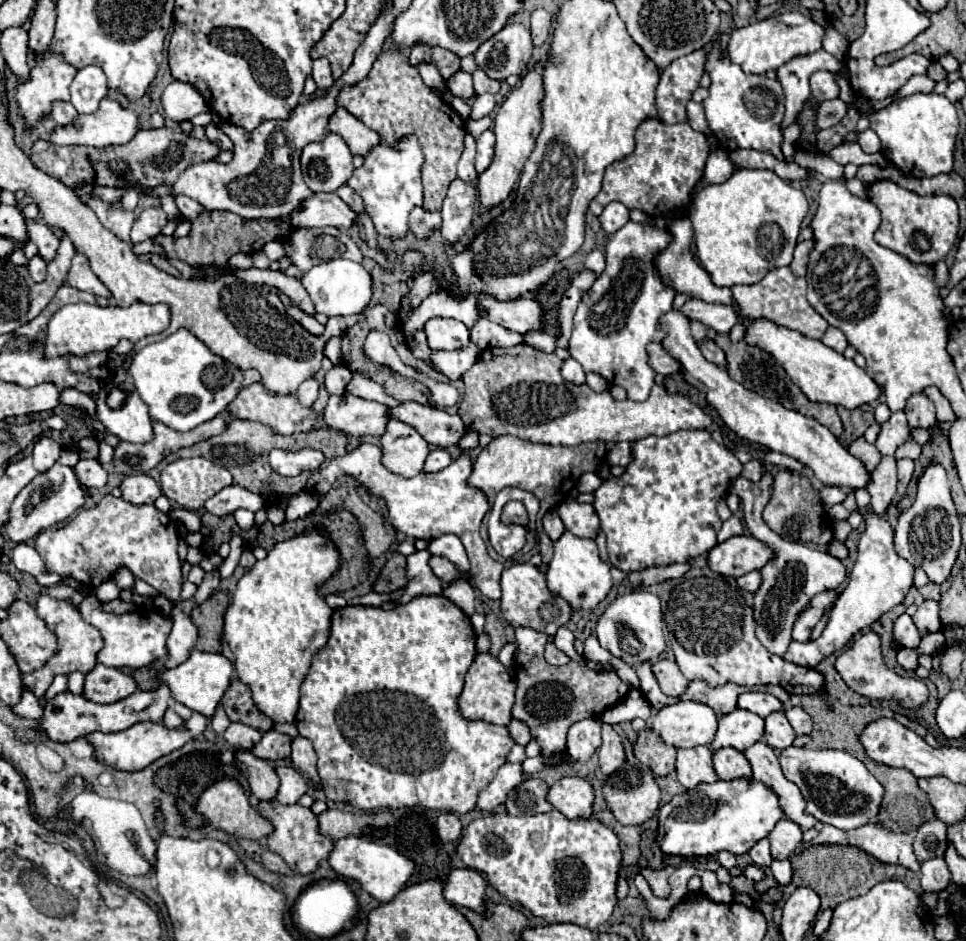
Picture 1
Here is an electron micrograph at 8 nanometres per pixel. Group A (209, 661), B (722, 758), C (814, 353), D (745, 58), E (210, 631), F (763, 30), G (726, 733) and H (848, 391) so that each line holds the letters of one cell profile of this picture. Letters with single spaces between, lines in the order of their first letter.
A
B
C H
D F
E
G

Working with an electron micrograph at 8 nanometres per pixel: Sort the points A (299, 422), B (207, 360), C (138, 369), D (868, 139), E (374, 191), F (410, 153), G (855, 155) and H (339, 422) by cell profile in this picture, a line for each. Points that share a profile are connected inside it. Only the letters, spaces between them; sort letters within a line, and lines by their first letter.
A
B C
D
E F
G
H

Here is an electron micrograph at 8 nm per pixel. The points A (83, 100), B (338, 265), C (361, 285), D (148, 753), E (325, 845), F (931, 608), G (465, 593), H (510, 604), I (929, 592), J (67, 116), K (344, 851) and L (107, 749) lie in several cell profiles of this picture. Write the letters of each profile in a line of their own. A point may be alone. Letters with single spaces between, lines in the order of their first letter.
A
B C
D L
E
F
G
H
I
J
K

